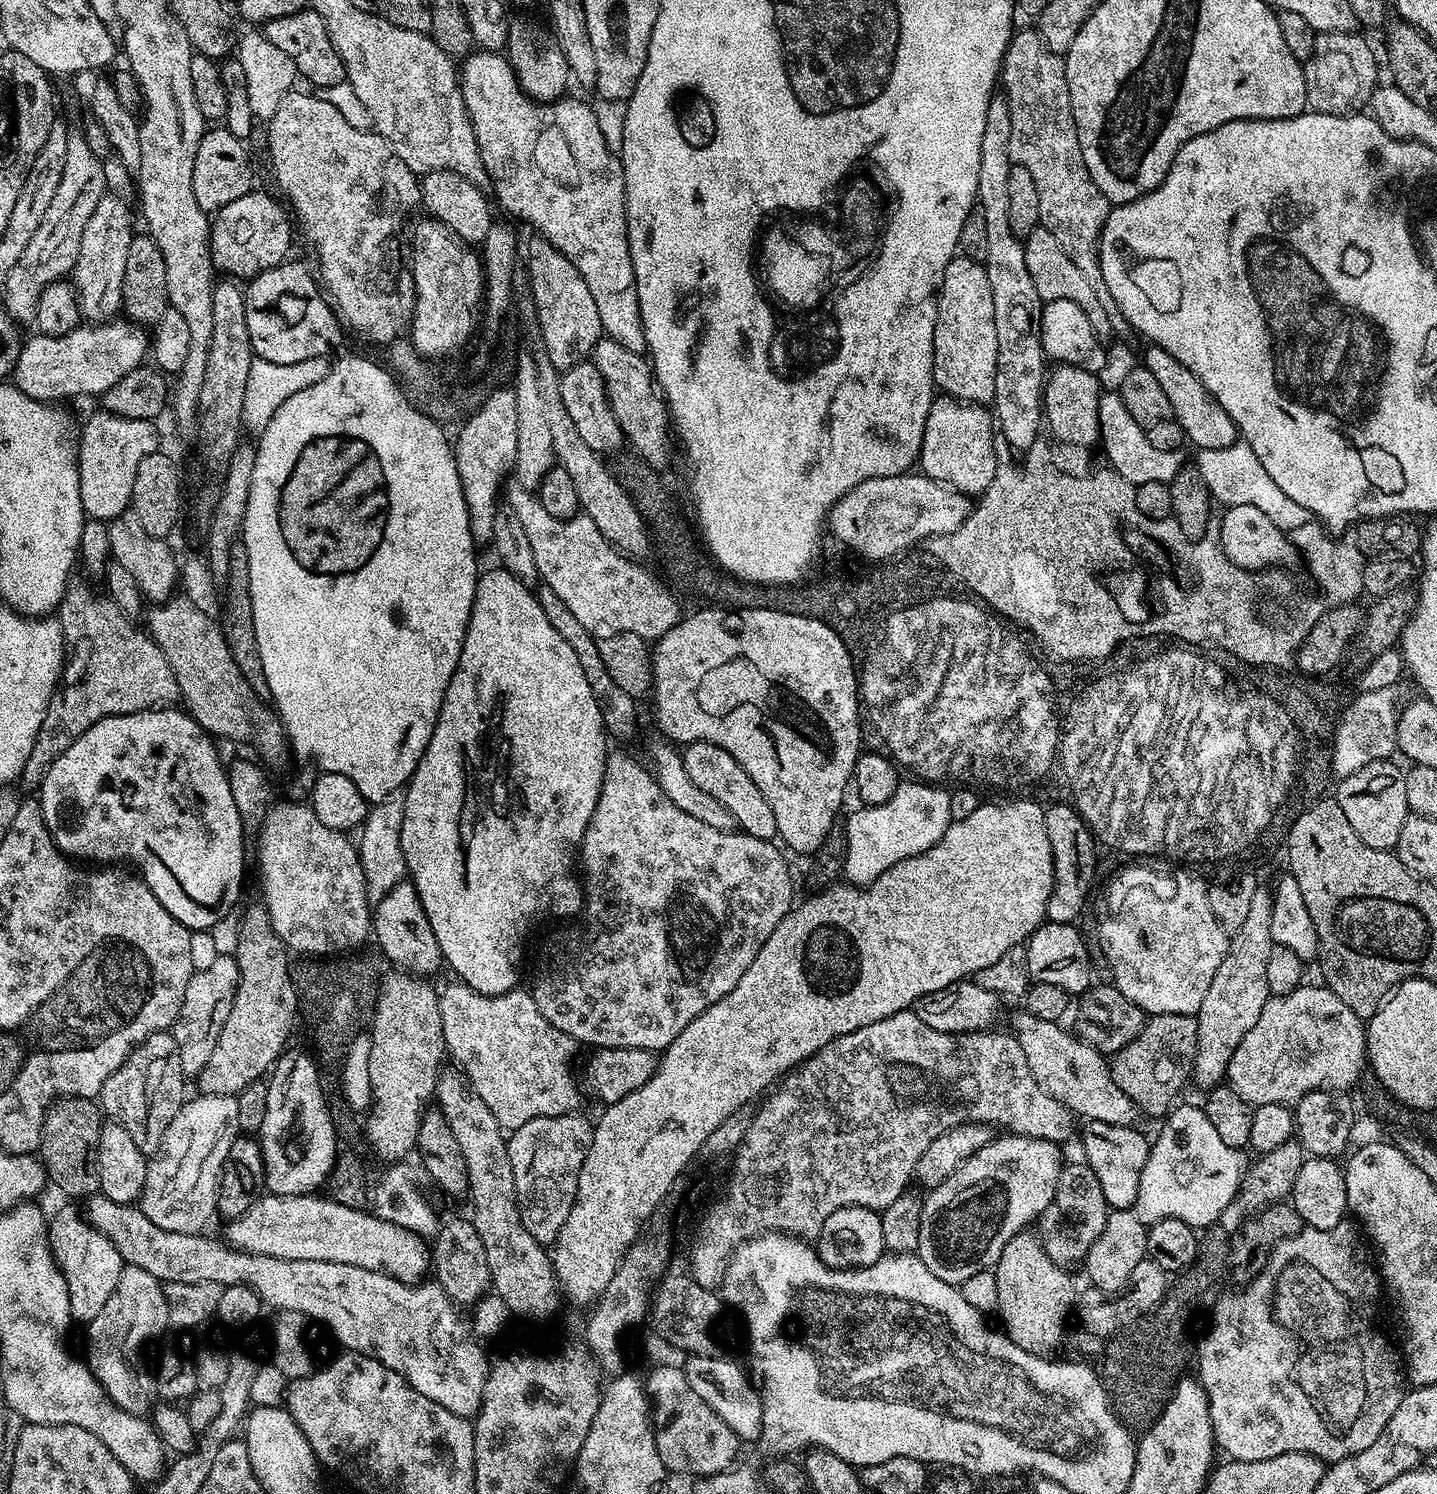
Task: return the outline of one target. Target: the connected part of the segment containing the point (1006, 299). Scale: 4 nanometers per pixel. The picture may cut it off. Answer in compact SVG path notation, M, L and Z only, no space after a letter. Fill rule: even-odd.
M993 95L990 106L986 110L986 127L982 129L982 162L978 162L978 190L976 191L975 203L982 210L983 216L986 218L986 258L982 262L986 274L990 278L990 294L994 294L994 330L998 330L998 362L996 363L996 373L994 374L994 398L992 399L990 408L994 413L995 423L998 425L998 432L1005 442L1008 443L1012 450L1026 450L1032 442L1037 432L1042 428L1042 401L1044 398L1044 386L1046 381L1046 357L1044 354L1044 343L1040 337L1040 314L1042 311L1042 301L1038 294L1037 288L1034 287L1034 278L1030 278L1030 270L1026 266L1026 254L1024 253L1024 245L1021 237L1014 234L1014 230L1010 230L1010 170L1013 168L1012 159L1010 158L1010 106L1003 95Z

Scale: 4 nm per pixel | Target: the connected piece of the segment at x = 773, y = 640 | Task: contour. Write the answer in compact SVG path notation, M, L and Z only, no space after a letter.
M701 607L701 612L693 616L685 615L672 628L661 631L652 648L652 690L650 701L656 707L656 724L660 727L659 735L687 746L694 742L710 742L730 754L746 774L762 790L762 798L770 802L770 810L774 810L774 822L779 839L784 839L783 847L789 853L808 852L815 854L822 842L833 831L836 815L840 812L840 803L844 800L844 791L849 791L850 781L856 771L856 760L860 757L860 716L862 720L862 704L858 699L858 668L852 665L852 656L848 653L849 645L833 628L820 620L806 618L798 614L780 613L778 610L765 608L717 608Z

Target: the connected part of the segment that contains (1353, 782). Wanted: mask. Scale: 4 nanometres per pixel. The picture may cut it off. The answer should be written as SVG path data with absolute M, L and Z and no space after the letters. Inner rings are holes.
M1391 759L1370 762L1370 766L1362 766L1362 770L1358 770L1358 774L1343 777L1337 783L1340 785L1334 792L1335 800L1342 806L1342 814L1346 814L1350 826L1354 826L1354 834L1358 834L1358 838L1362 838L1362 842L1366 842L1366 846L1383 852L1395 849L1398 833L1402 830L1402 822L1406 822L1406 818L1410 815L1410 809L1406 802L1405 769L1392 763Z

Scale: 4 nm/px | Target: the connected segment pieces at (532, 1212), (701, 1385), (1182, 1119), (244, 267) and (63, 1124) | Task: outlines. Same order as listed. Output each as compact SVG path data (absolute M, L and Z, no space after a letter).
M580 1115L539 1116L526 1122L526 1126L511 1129L507 1137L514 1190L517 1191L517 1206L522 1223L543 1246L555 1245L574 1206L578 1174L592 1145L593 1121Z
M689 1355L682 1367L686 1374L686 1382L690 1382L690 1390L734 1430L734 1434L742 1442L759 1441L764 1434L764 1403L760 1400L757 1385L750 1379L749 1373L744 1372L732 1360L724 1360L723 1355L702 1357Z
M1177 1103L1161 1124L1164 1125L1161 1126L1156 1140L1154 1136L1151 1141L1146 1166L1138 1182L1138 1198L1134 1205L1136 1217L1146 1225L1158 1222L1162 1218L1178 1218L1197 1230L1213 1227L1219 1221L1216 1219L1228 1207L1233 1207L1240 1192L1240 1184L1244 1181L1246 1171L1245 1153L1222 1142L1218 1130L1214 1130L1210 1118L1206 1118L1203 1107L1196 1105L1195 1108L1192 1104Z
M253 190L242 198L234 198L234 202L222 206L215 213L210 224L208 245L212 247L212 266L217 273L228 278L253 278L263 272L279 269L285 263L283 260L292 248L293 221L285 205L281 204L274 197Z
M83 1096L60 1098L44 1115L38 1149L48 1179L68 1196L87 1198L100 1191L98 1142L102 1127L102 1109L95 1099Z

